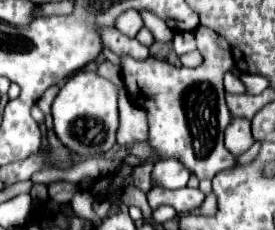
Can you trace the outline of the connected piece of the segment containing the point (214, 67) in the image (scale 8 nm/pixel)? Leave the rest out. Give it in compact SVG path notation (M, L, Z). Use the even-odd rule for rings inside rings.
M198 26L195 32L195 38L196 38L197 48L201 52L201 55L204 57L204 64L202 64L202 66L198 66L198 68L184 68L184 66L182 66L182 68L178 68L178 66L174 66L174 64L170 64L170 62L166 62L166 60L158 60L158 58L152 58L152 56L150 56L149 54L149 49L148 49L148 56L146 56L146 60L136 60L136 58L132 58L132 56L128 56L128 54L126 54L126 56L120 56L120 66L122 66L122 80L124 80L126 88L128 88L128 82L126 82L126 80L130 80L130 88L128 88L128 90L132 92L132 102L134 102L136 106L144 108L144 110L146 110L146 114L148 114L148 126L150 126L150 132L148 132L148 144L150 144L150 148L152 148L152 156L156 156L158 160L166 160L166 158L172 158L172 160L178 160L178 162L182 162L182 164L184 164L184 166L186 166L186 168L188 168L190 172L194 172L194 174L196 174L198 178L212 178L212 176L214 176L214 174L218 174L220 170L226 170L228 166L236 166L236 162L234 162L234 156L232 156L232 154L230 154L230 152L228 152L228 150L224 148L224 130L228 128L228 124L230 124L230 120L232 120L232 114L230 114L230 110L228 110L228 104L226 104L226 98L224 98L224 94L226 94L226 92L224 92L224 84L222 84L222 80L224 80L224 74L226 74L226 72L228 72L228 70L230 70L230 68L234 66L234 62L232 62L232 56L230 56L230 54L224 54L224 50L220 50L220 48L216 46L216 32L214 32L214 30L208 30L208 28L204 28L204 26Z

